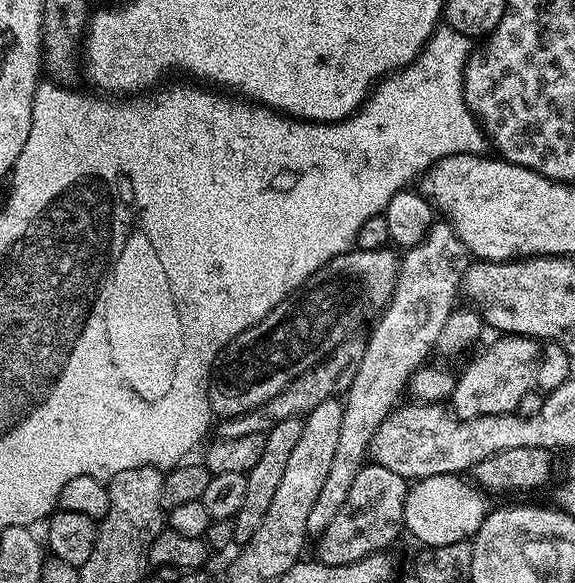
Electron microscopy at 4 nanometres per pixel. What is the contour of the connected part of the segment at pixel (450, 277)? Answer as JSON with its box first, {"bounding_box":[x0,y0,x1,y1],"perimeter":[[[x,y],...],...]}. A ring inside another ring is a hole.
{"bounding_box":[308,223,469,537],"perimeter":[[[432,223],[423,241],[402,253],[395,293],[374,321],[376,324],[371,337],[363,344],[359,369],[345,393],[337,451],[333,454],[325,486],[321,486],[321,494],[317,494],[317,503],[309,514],[308,533],[312,537],[322,535],[329,522],[333,522],[337,510],[345,506],[353,478],[357,478],[363,465],[368,463],[371,442],[377,430],[400,403],[399,395],[410,385],[411,375],[428,363],[427,355],[430,352],[436,351],[435,343],[441,335],[441,329],[445,327],[445,318],[449,318],[449,314],[457,307],[455,299],[461,296],[469,253],[450,223],[442,223]]]}

